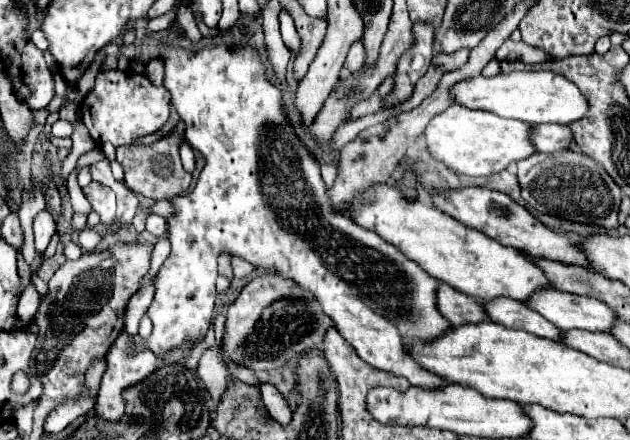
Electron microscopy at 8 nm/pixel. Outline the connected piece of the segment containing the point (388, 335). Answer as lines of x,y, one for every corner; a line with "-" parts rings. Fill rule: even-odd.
159,43
159,59
165,65
165,79
163,79
163,87
169,89
171,93
171,103
177,109
179,117
185,121
185,141
199,151
205,157
205,167
199,175
199,181
195,185
195,189
187,195
175,195
171,197
171,205
173,205
173,215
167,217
167,225
169,225
169,241
171,241
171,255
167,257
167,261
163,263
163,267
159,269
157,277
155,277
155,297
153,303
147,311
149,319
153,321
153,333
149,339
141,339
139,335
131,337
135,347
149,347
157,357
163,357
165,353
169,353
175,347
181,347
183,343
187,343
189,339
195,339
197,343
207,335
209,327
211,327
211,319
213,319
213,311
215,311
215,303
217,303
217,291
215,291
215,281
217,281
217,259
221,253
229,253
229,255
237,255
245,261
251,261
251,265
255,267
263,267
269,269
273,273
279,273
285,279
295,281
299,287
307,289
313,293
313,297
319,301
319,305
323,307
325,315
329,315
329,319
333,321
333,327
339,331
341,337
345,337
345,341
349,341
357,355
369,363
375,369
383,369
383,371
391,371
395,375
403,375
409,379
411,385
417,387
443,387
447,385
443,379
437,379
437,375
429,375
425,373
421,367
417,367
417,363
407,355
407,343
411,339
429,339
429,337
437,337
441,335
441,331
445,331
445,327
449,327
451,323
445,323
445,319
441,319
437,307
433,307
433,291
437,291
437,279
433,279
431,275
427,275
417,263
413,263
411,259
407,259
401,251
397,251
391,243
385,243
379,235
375,235
373,231
365,231
361,227
355,227
355,223
341,215
339,211
333,211
329,197
327,197
327,187
321,179
321,169
319,169
319,161
317,157
307,149
307,145
297,137
295,127
289,123
287,113
285,113
285,105
283,105
283,97
281,91
269,81
265,65
261,61
259,51
253,45
239,45
235,49
227,47
225,43
213,43
203,47
201,51
189,51
183,49
181,45
169,45
169,43

